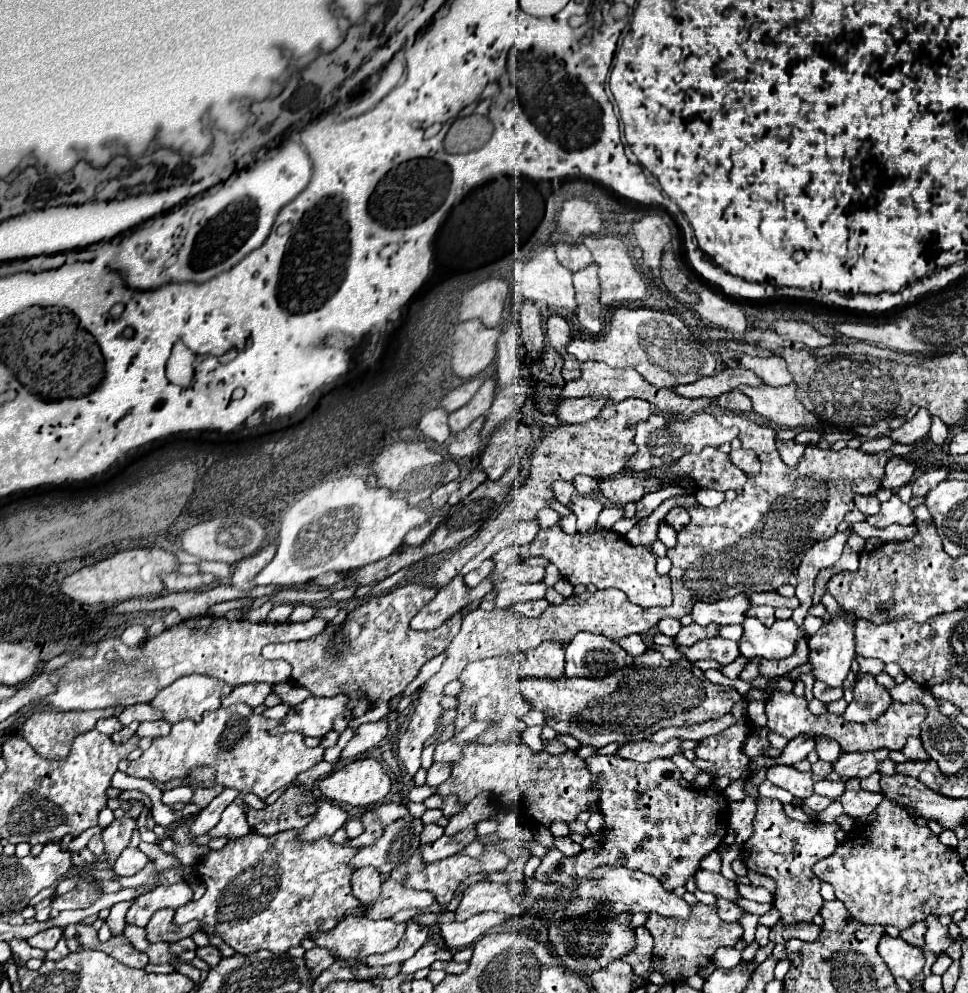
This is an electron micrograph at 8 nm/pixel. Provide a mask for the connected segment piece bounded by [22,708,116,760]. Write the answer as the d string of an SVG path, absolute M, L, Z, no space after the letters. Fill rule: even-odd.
M104 708L104 710L82 710L82 712L54 712L54 710L36 710L30 718L26 718L22 726L22 738L36 750L38 756L48 758L48 760L62 760L72 744L72 738L76 734L88 732L96 726L100 718L114 716L114 708Z

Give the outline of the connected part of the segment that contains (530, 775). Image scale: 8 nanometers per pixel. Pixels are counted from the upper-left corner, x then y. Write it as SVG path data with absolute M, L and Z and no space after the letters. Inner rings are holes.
M514 740L486 746L480 742L470 742L462 748L462 758L452 764L450 778L436 788L436 794L456 794L460 802L466 804L478 792L488 790L494 792L510 810L518 812L532 824L536 824L536 818L540 818L540 822L548 826L554 818L572 822L580 812L590 810L590 802L596 804L596 792L590 790L592 778L596 776L588 772L584 760L578 758L572 750L552 756L548 752L534 754L526 744Z

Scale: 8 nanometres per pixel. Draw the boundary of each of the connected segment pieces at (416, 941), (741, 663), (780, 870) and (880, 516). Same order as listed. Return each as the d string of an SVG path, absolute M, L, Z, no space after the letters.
M416 920L408 922L408 928L400 940L400 944L384 954L372 954L366 958L368 966L384 966L384 964L394 964L394 962L404 962L414 956L414 952L426 942L428 930L420 930L422 926Z
M740 655L736 658L736 660L726 666L722 666L720 671L730 679L738 678L741 671L745 668L745 666L750 662L749 659L744 658L744 656Z
M758 797L756 803L756 830L744 844L744 864L748 870L770 876L776 882L776 908L784 924L812 922L824 904L824 898L820 896L820 880L812 874L812 866L834 854L836 830L840 830L840 826L792 820L784 814L782 803L776 799Z
M892 494L892 498L888 502L882 502L882 508L878 514L866 518L866 522L876 528L886 528L890 524L908 526L908 524L914 524L914 520L916 520L916 516L914 516L912 508L908 504L904 504L898 498L898 494Z

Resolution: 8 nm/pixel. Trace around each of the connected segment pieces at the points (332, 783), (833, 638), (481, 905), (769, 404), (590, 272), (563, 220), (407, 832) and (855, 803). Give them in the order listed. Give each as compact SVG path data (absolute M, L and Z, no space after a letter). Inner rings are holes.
M358 758L344 768L324 776L318 784L320 792L352 806L368 806L380 802L390 792L390 776L376 758Z
M832 616L830 624L808 638L808 648L814 678L832 688L842 686L854 660L854 616Z
M478 882L472 884L458 908L456 908L456 920L464 922L474 914L480 912L504 912L508 916L522 916L524 910L520 904L510 896L506 884L496 884L496 882Z
M796 384L788 386L740 386L740 392L744 392L752 400L754 412L768 418L770 424L776 428L794 428L794 430L818 430L820 422L818 418L808 412L794 396Z
M588 264L582 270L574 272L574 290L576 290L576 316L580 324L590 332L600 332L600 286L598 286L598 270L596 264Z
M570 198L564 202L558 226L572 238L578 240L586 234L596 234L602 228L602 214L594 202L584 198Z
M410 814L388 824L374 844L358 848L358 854L352 858L352 866L372 866L380 874L392 872L400 862L406 862L416 852L422 828L422 820L412 818Z
M850 778L846 782L844 794L840 796L840 804L844 806L844 812L852 818L862 818L868 816L880 802L880 794L878 792L864 792L860 788L860 780L858 778Z

